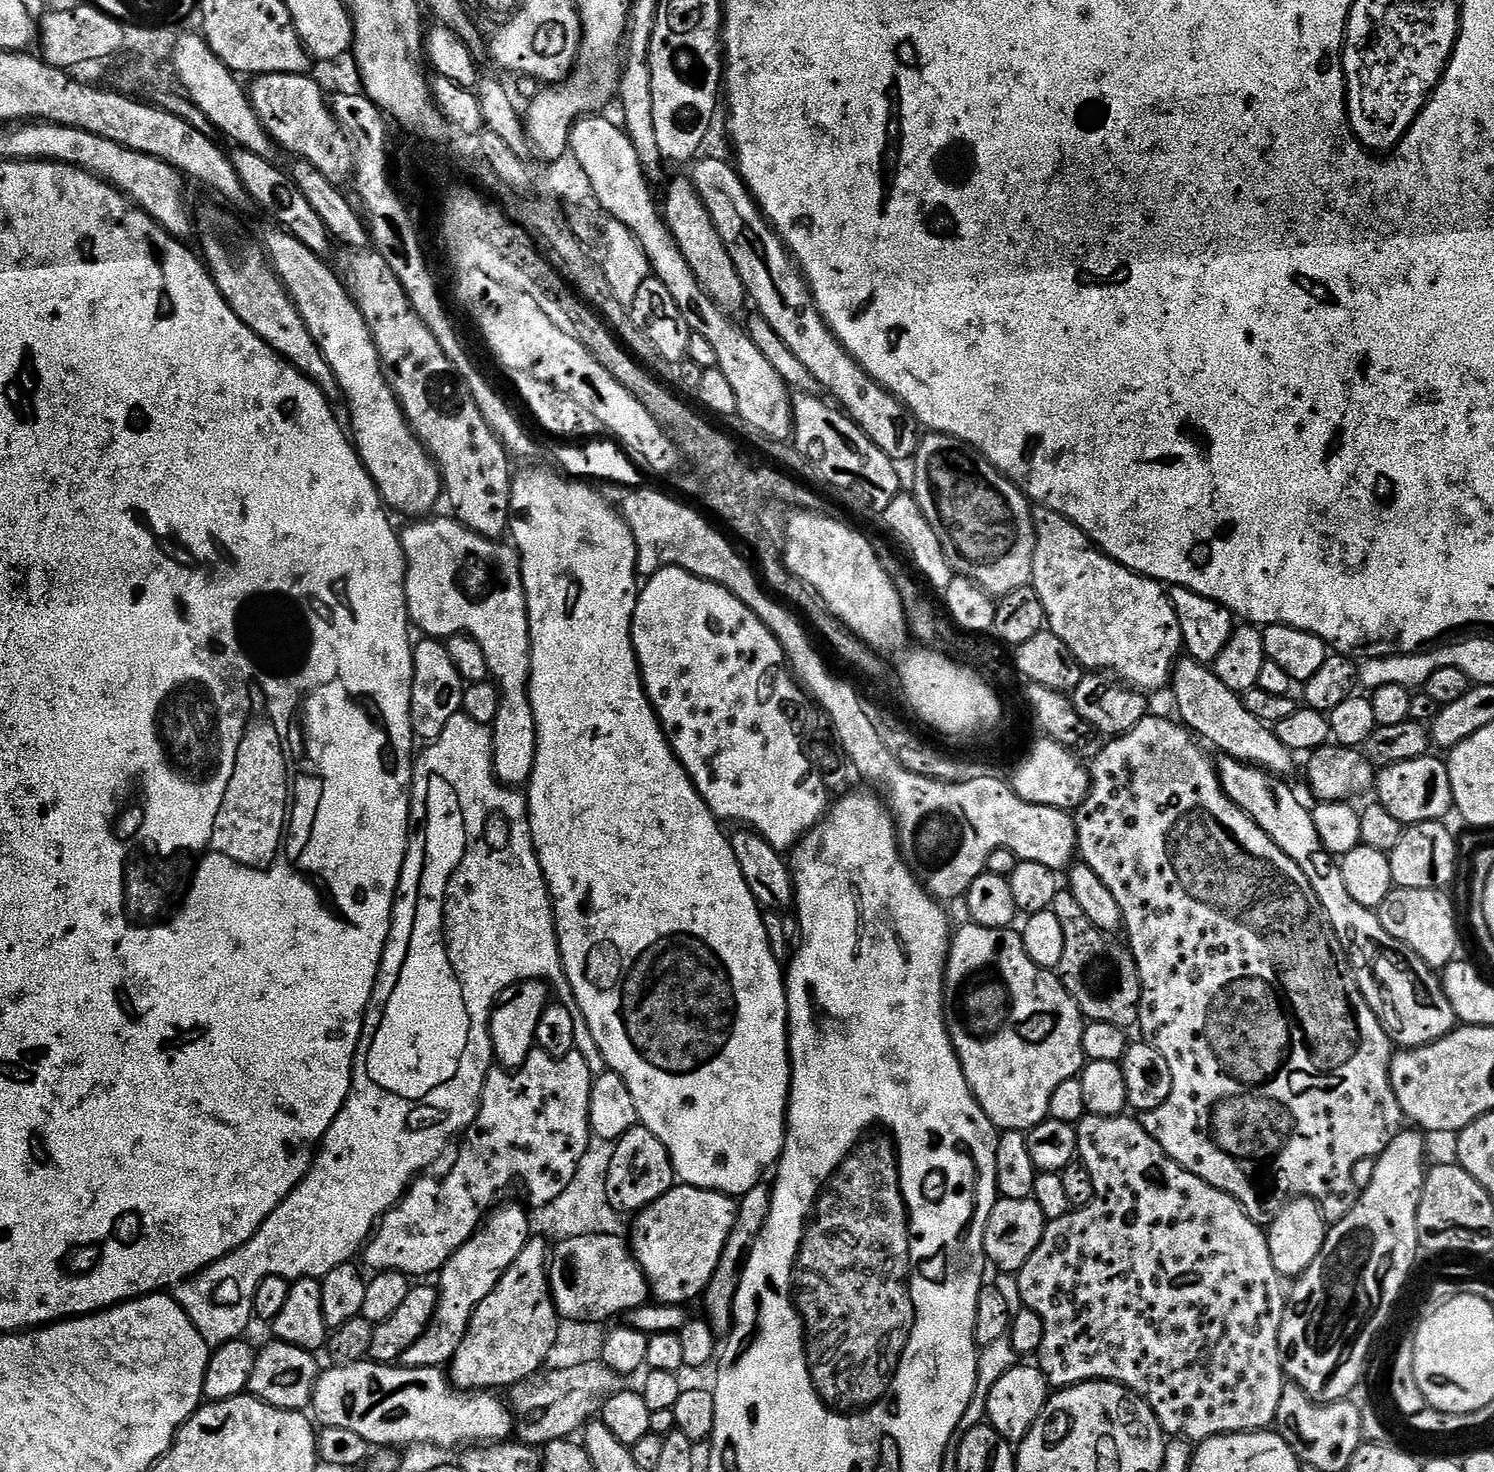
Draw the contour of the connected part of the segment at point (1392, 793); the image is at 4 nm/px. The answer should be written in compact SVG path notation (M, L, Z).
M1435 754L1381 767L1374 780L1375 792L1378 803L1406 826L1427 820L1443 821L1444 815L1448 811L1451 813L1454 808L1447 763L1441 757L1439 760Z

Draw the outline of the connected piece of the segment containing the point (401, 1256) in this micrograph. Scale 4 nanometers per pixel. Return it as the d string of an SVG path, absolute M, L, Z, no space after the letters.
M533 1050L528 1055L526 1062L520 1068L509 1070L503 1066L493 1066L488 1071L488 1077L484 1083L482 1090L482 1098L480 1099L480 1109L474 1118L474 1122L468 1127L467 1132L463 1133L462 1139L459 1141L460 1153L456 1156L456 1161L452 1164L452 1169L448 1172L448 1177L439 1184L436 1180L431 1180L428 1174L421 1175L405 1192L404 1197L395 1204L389 1212L377 1223L369 1241L362 1249L362 1260L364 1256L363 1267L365 1269L372 1268L373 1273L378 1272L403 1272L409 1278L428 1278L428 1275L439 1273L441 1268L446 1266L448 1259L459 1250L460 1247L466 1243L470 1237L476 1232L476 1229L484 1223L489 1212L497 1207L500 1195L517 1180L518 1183L524 1187L524 1192L528 1195L527 1203L533 1209L546 1206L550 1202L554 1202L556 1198L574 1179L575 1171L578 1170L578 1162L581 1161L582 1156L586 1152L588 1140L593 1136L592 1127L588 1121L588 1111L590 1110L590 1090L592 1089L592 1082L594 1079L594 1071L588 1065L586 1057L580 1053L580 1050L574 1050L568 1056L551 1056L539 1050Z

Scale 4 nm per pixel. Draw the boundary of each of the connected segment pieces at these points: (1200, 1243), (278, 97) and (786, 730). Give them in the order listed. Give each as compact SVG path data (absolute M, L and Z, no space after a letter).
M1085 1114L1076 1125L1076 1150L1079 1163L1090 1170L1094 1178L1094 1198L1083 1208L1066 1213L1062 1218L1047 1221L1038 1250L1030 1254L1026 1266L1015 1277L1020 1291L1020 1304L1034 1310L1044 1323L1042 1346L1038 1353L1038 1367L1053 1389L1069 1388L1071 1384L1085 1384L1087 1380L1111 1380L1138 1394L1154 1410L1165 1437L1180 1437L1191 1442L1209 1440L1235 1432L1263 1432L1276 1423L1278 1402L1286 1383L1284 1363L1280 1357L1280 1327L1284 1308L1288 1305L1286 1284L1270 1258L1270 1246L1265 1229L1245 1214L1233 1196L1202 1182L1178 1162L1174 1162L1146 1134L1143 1123L1128 1114L1093 1116Z
M266 74L265 76L255 77L255 79L251 81L251 84L252 90L250 86L250 97L254 114L257 115L257 118L259 118L261 124L268 132L268 135L270 135L272 140L275 141L277 145L282 144L290 152L297 152L297 154L300 155L300 158L303 158L305 161L307 161L307 163L310 163L317 168L317 170L322 173L330 183L337 186L344 186L344 183L346 183L347 180L352 176L352 160L354 164L354 152L352 156L352 144L347 140L346 137L344 137L343 130L345 131L345 129L342 127L338 116L335 116L335 114L332 113L326 105L324 105L324 94L326 94L326 92L325 89L321 87L319 81L308 74Z
M663 568L662 570L655 572L652 576L647 577L647 579L643 581L642 587L639 589L636 598L634 618L632 619L632 645L636 651L636 660L640 664L640 677L644 679L644 689L650 698L650 702L654 706L656 716L660 720L660 725L662 725L664 728L664 733L668 735L668 741L670 741L672 744L674 754L682 762L682 766L686 770L686 774L694 782L694 786L698 790L698 794L704 799L706 806L710 806L710 810L716 815L716 819L721 822L727 822L727 820L737 820L737 825L747 826L758 835L764 836L766 842L768 842L770 846L776 848L777 851L781 854L795 849L796 845L799 844L801 840L803 840L804 835L806 835L811 828L816 827L816 825L819 824L825 816L827 816L830 807L830 799L828 800L830 789L827 787L827 785L824 784L823 774L819 771L819 769L813 767L809 753L806 751L806 741L804 742L803 732L804 724L802 721L800 721L800 703L802 703L803 700L806 700L806 693L804 689L800 687L799 683L797 683L797 681L794 679L784 659L784 651L782 650L782 646L776 640L776 635L774 635L770 629L768 629L768 627L765 626L763 622L761 622L760 619L757 618L756 615L754 615L751 610L749 610L749 608L745 606L745 604L741 602L740 599L737 598L737 596L727 592L727 590L725 590L721 584L711 584L711 582L708 580L698 578L694 574L690 574L681 568Z

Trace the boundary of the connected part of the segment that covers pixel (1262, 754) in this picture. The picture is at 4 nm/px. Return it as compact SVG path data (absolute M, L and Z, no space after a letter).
M1191 658L1177 660L1176 667L1172 669L1171 692L1184 727L1201 741L1209 740L1218 753L1265 768L1273 774L1288 774L1284 772L1291 770L1294 752L1279 741L1269 725L1246 710L1243 699L1230 690L1230 686L1223 684L1209 665Z

